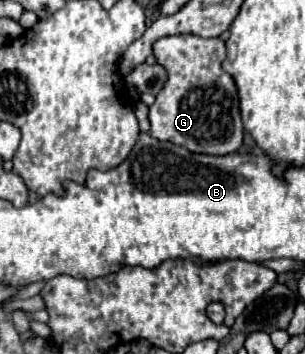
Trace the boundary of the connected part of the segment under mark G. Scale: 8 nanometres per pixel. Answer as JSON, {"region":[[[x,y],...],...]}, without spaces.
{"region":[[[171,35],[155,41],[153,55],[157,57],[157,63],[167,69],[169,79],[149,107],[149,133],[155,139],[181,145],[191,153],[227,155],[237,151],[243,143],[243,123],[235,81],[221,67],[225,43],[219,37],[203,39],[197,35]]]}

